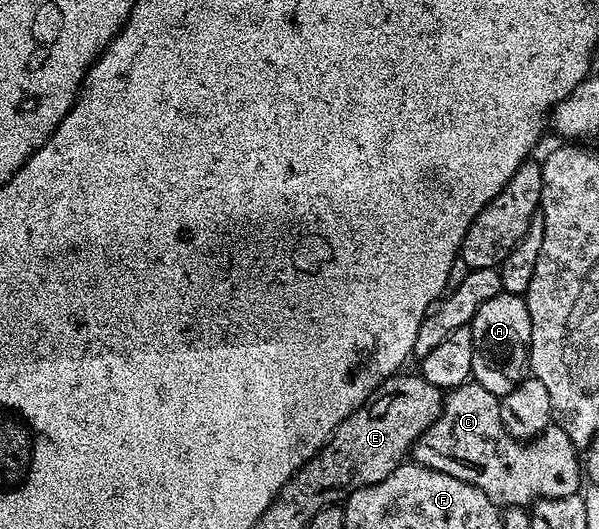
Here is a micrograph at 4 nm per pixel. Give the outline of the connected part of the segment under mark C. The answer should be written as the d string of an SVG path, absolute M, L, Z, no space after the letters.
M470 381L444 396L440 417L417 438L411 459L420 467L467 481L504 509L528 508L538 499L574 498L583 487L583 459L577 455L579 449L571 437L556 425L546 427L528 441L513 438L503 425L500 398Z

